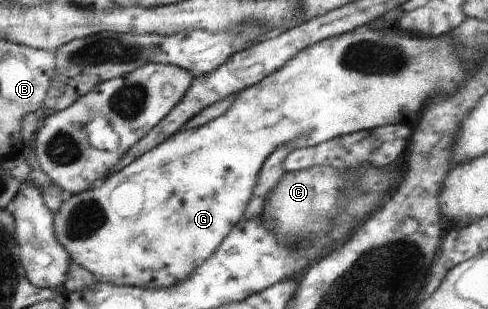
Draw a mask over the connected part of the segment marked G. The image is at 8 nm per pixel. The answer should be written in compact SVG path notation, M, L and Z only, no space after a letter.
M367 27L332 36L318 43L306 46L306 49L299 51L291 60L288 60L280 69L265 77L260 83L241 91L232 105L216 119L209 121L206 125L197 128L186 128L178 130L166 141L153 147L150 151L141 155L130 165L119 172L114 172L106 177L100 185L84 190L77 194L66 196L62 205L53 214L55 225L55 236L59 244L69 253L71 261L80 267L87 269L95 277L96 281L115 286L132 286L150 289L168 289L173 285L180 284L199 266L204 263L222 243L222 240L230 233L230 230L240 220L253 194L260 168L266 158L278 147L287 145L289 148L307 148L317 146L332 138L353 134L362 130L371 130L378 126L388 124L404 124L411 129L420 128L420 119L423 111L438 94L449 92L457 88L468 69L465 67L465 60L462 60L458 51L454 48L451 40L444 37L412 37L412 33L402 31L376 31Z

